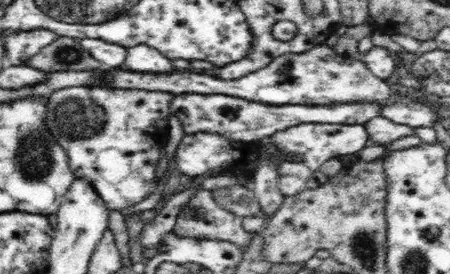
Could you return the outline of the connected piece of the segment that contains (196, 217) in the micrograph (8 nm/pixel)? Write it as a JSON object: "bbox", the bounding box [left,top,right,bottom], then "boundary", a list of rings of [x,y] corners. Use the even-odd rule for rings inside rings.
{"bbox":[170,190,253,252],"boundary":[[[200,190],[194,197],[187,201],[186,206],[181,204],[179,213],[176,216],[176,223],[170,231],[171,233],[174,235],[183,235],[184,237],[193,237],[194,239],[217,239],[220,242],[228,241],[234,244],[234,246],[240,247],[242,252],[247,251],[253,233],[244,229],[243,218],[220,207],[212,198],[212,193]],[[186,206],[191,207],[191,209],[195,211],[193,216],[186,214],[186,212],[182,210],[186,209]]]}

